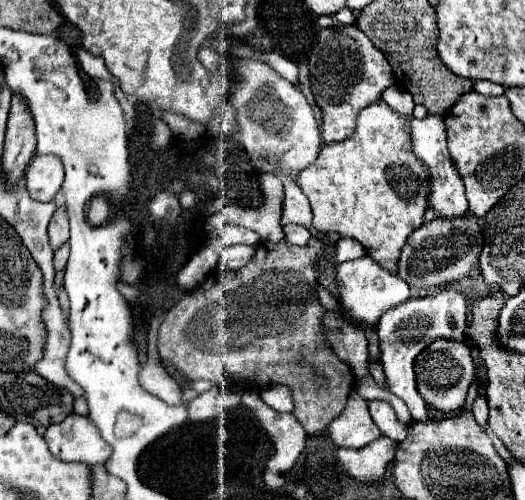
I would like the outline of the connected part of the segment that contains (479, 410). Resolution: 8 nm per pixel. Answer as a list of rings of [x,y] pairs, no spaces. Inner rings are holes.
[[[477,397],[473,403],[473,417],[475,421],[481,425],[481,429],[487,429],[489,421],[487,421],[487,401],[483,397]]]

